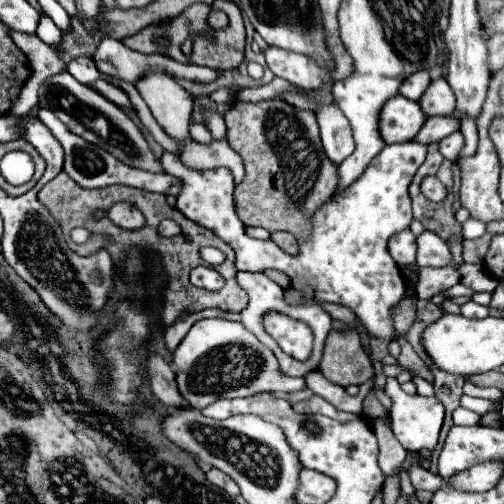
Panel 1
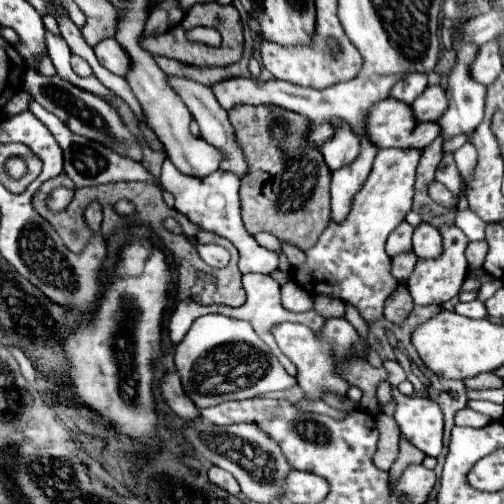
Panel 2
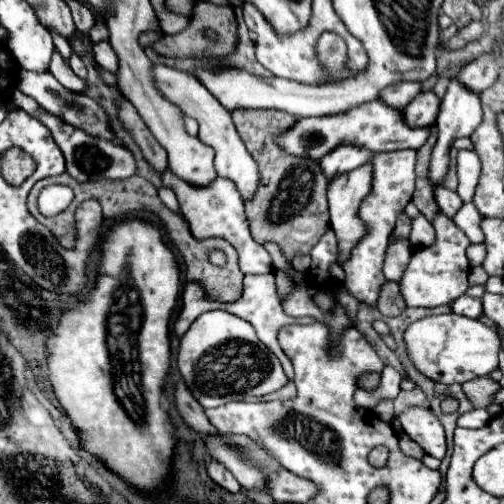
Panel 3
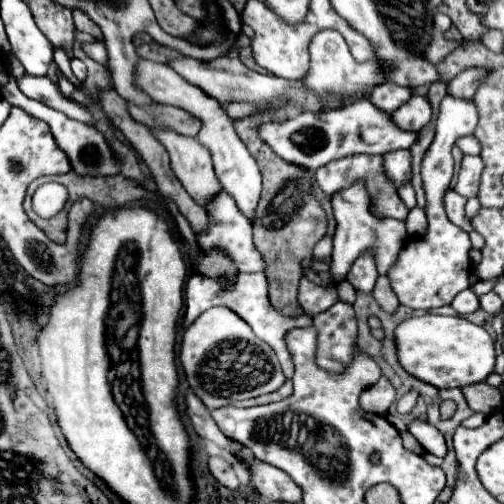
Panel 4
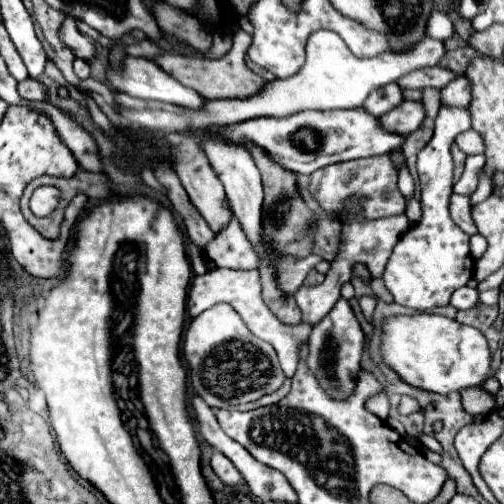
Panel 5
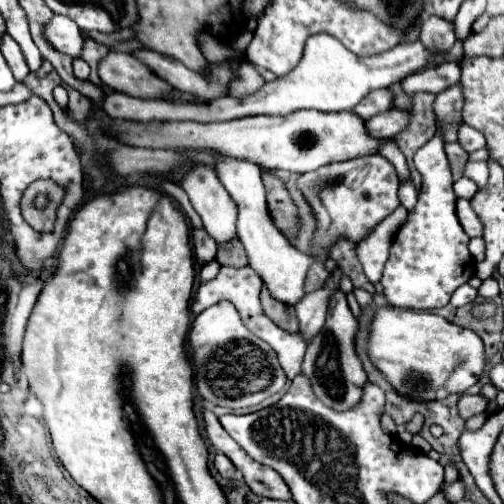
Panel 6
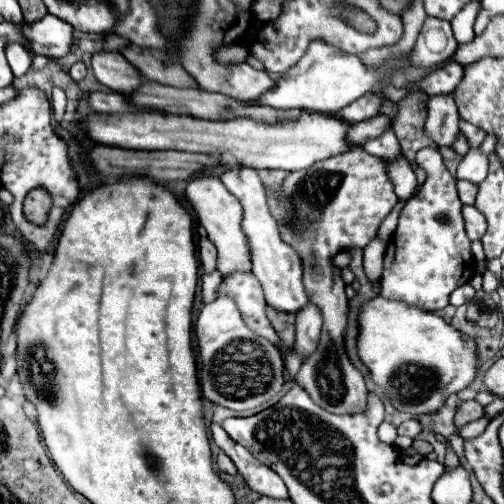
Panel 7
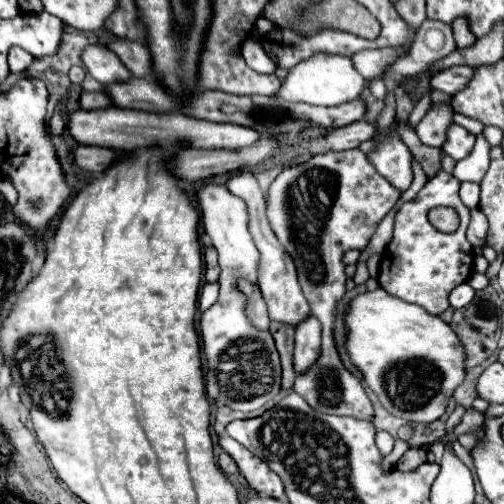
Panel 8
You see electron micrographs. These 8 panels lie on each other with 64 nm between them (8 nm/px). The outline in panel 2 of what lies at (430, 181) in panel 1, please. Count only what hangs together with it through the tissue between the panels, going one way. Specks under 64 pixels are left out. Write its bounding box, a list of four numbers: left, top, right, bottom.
[428,180,458,206]

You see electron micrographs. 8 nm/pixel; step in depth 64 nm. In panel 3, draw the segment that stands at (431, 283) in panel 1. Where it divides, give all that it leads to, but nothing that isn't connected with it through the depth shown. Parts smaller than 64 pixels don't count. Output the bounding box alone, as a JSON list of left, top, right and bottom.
[400,214,470,308]

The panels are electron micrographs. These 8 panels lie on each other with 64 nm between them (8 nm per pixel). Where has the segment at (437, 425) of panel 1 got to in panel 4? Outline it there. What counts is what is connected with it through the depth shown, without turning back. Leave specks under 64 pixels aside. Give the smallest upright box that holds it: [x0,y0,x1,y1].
[410,418,446,458]

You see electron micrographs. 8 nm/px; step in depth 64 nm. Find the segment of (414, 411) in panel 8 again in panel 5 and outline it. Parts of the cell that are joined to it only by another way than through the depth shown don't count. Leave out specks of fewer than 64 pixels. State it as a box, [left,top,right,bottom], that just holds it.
[382,312,492,394]

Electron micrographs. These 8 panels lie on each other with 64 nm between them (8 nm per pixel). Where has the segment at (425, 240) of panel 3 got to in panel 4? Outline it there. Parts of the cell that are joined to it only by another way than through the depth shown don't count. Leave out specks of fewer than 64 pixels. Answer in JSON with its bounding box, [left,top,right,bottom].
[406,208,426,236]

